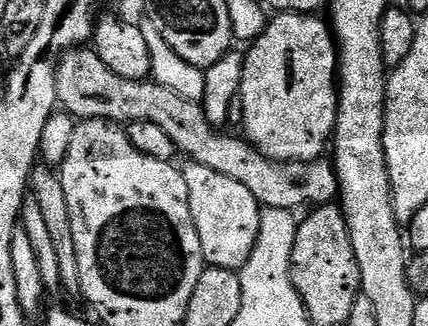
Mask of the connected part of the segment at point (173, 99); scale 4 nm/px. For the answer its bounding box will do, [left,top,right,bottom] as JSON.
[56,47,338,210]

